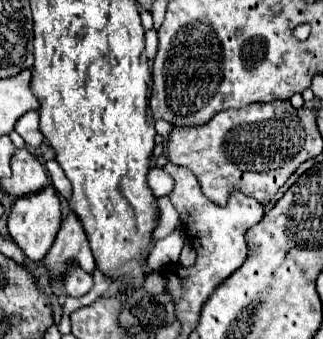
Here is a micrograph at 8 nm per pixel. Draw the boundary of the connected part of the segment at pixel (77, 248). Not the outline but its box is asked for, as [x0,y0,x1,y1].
[43,212,95,278]

